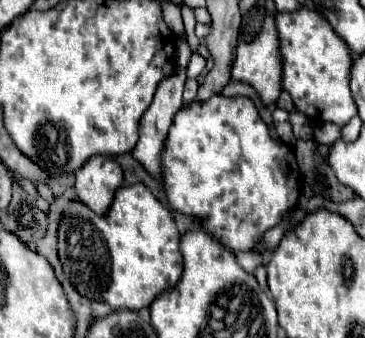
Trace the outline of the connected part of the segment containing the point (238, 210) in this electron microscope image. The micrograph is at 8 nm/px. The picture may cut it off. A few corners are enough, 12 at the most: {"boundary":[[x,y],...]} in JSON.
{"boundary":[[243,96],[183,106],[167,204],[231,252],[293,210],[301,176]]}

